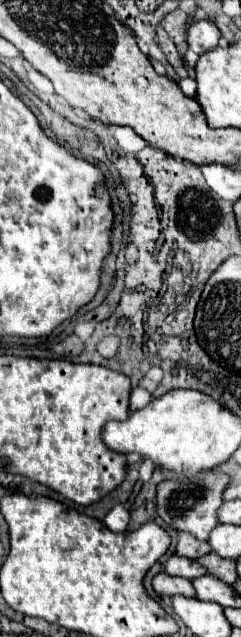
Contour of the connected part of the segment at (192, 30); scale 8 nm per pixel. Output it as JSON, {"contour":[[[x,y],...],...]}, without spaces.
{"contour":[[[197,21],[197,23],[191,23],[187,29],[189,47],[197,55],[203,55],[203,53],[215,49],[219,45],[219,39],[221,39],[221,33],[211,21]]]}

